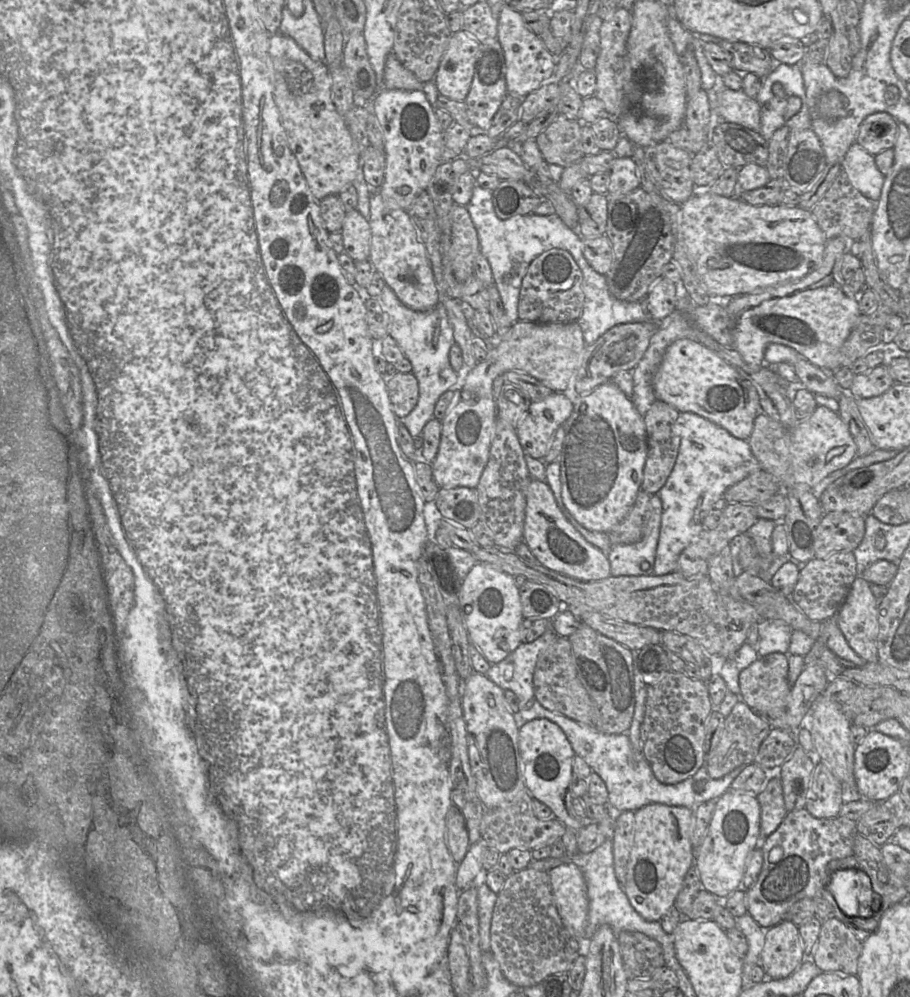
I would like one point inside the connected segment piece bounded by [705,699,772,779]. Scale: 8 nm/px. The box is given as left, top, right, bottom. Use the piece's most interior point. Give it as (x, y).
(744, 730)

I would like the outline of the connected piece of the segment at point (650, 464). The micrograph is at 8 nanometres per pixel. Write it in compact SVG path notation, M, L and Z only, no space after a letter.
M655 400L643 417L648 451L643 469L641 490L649 493L650 495L654 495L659 492L675 465L681 441L678 433L678 416L679 412L674 407L663 401Z

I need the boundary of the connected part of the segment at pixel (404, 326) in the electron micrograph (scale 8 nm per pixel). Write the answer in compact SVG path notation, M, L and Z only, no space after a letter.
M387 285L375 298L379 300L387 319L387 335L397 342L404 357L411 362L412 373L418 381L417 403L407 416L399 419L414 439L417 436L422 436L425 424L434 418L434 407L441 394L457 382L457 373L449 363L449 350L454 344L452 328L446 309L440 302L427 312L415 311L402 304Z

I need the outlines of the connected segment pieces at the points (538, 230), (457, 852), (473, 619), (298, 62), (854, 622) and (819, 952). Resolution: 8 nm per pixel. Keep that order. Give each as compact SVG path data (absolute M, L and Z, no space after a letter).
M477 185L473 189L471 200L465 207L477 231L480 252L491 267L494 284L510 323L519 320L518 300L521 283L530 263L537 256L547 250L560 248L567 250L575 262L579 259L579 253L582 258L583 244L578 230L568 228L555 213L546 216L531 213L501 220L494 210L492 191Z
M454 805L449 808L445 817L445 842L455 863L461 863L470 843L465 819Z
M476 563L462 581L459 608L469 644L475 645L490 664L501 662L521 644L520 625L524 618L514 577L490 564Z
M280 32L270 35L269 55L274 71L274 99L281 124L308 187L317 200L338 195L353 185L360 155L344 117L337 112L332 101L329 68L324 62L313 60L292 38Z
M858 575L835 616L848 644L866 662L878 661L877 609L870 583Z
M833 917L821 924L810 960L822 972L856 975L861 951L862 942L842 921Z

